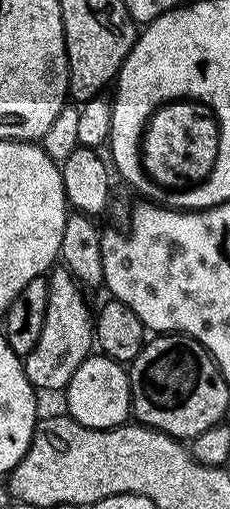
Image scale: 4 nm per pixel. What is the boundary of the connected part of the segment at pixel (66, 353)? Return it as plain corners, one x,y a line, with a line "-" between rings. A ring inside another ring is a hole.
57,267
48,274
49,290
47,291
47,315
43,315
43,331
39,331
39,343
23,358
25,374
33,384
34,390
64,390
71,375
90,356
95,345
93,336
94,314
89,313
85,302
86,294
76,279
63,267
-
90,348
90,349
89,349

